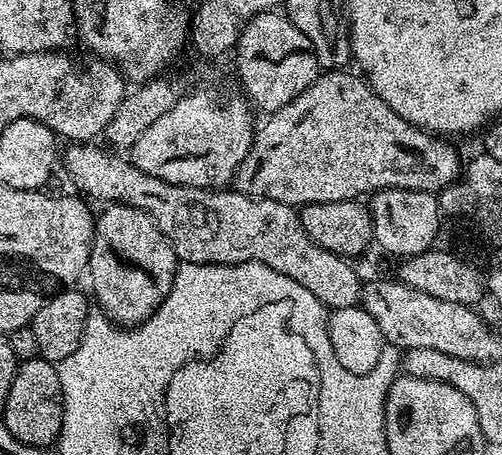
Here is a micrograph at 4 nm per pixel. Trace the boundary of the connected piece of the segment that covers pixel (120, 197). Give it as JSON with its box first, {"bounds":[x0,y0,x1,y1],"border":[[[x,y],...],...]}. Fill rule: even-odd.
{"bounds":[64,144,364,311],"border":[[[98,144],[67,146],[67,150],[66,147],[64,150],[64,162],[66,158],[66,174],[74,181],[73,189],[83,190],[78,192],[87,199],[99,198],[102,204],[135,206],[152,215],[160,232],[164,232],[167,240],[174,245],[174,255],[178,257],[179,263],[195,262],[225,266],[245,262],[268,264],[268,268],[276,268],[276,272],[288,276],[288,280],[304,284],[304,288],[308,288],[308,292],[312,292],[312,296],[316,296],[316,300],[323,302],[331,311],[359,305],[364,282],[363,279],[358,279],[358,274],[354,271],[355,263],[342,258],[336,252],[328,252],[328,248],[320,248],[320,244],[316,244],[312,236],[304,232],[302,215],[295,207],[267,198],[249,198],[247,194],[239,194],[233,188],[196,188],[168,184],[164,180],[156,180],[156,176],[140,172],[140,168],[136,168],[129,157],[118,152],[111,153],[109,149],[101,150]]]}

